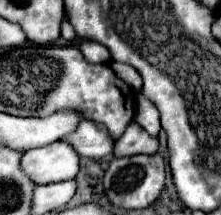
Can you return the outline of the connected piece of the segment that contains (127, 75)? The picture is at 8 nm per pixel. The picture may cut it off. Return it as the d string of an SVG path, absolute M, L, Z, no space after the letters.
M116 61L110 62L111 68L116 75L124 80L132 89L139 91L142 87L143 81L140 74L132 66Z

